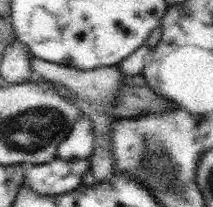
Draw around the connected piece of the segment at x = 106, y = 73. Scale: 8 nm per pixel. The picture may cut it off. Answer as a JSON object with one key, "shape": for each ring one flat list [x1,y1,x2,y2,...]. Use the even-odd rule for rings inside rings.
{"shape":[[33,56,33,74,41,74,45,80,53,80,59,82,63,86,67,86,69,90,73,90,77,96,81,96,85,102,89,100,89,118,93,120,93,136,95,136,95,150,93,150,93,162,91,162,91,174,95,178,95,184,105,184,113,178,115,168,113,168,113,160,111,160,111,144,107,140,109,136,109,128,115,122,115,116,111,114,111,106,113,106,113,98,119,90,119,86,123,84,123,80,127,78,125,74,121,74,121,70,117,66,113,68,95,68,89,72,79,72,77,68,65,68,59,64,51,64,47,60,41,60,37,56]]}

